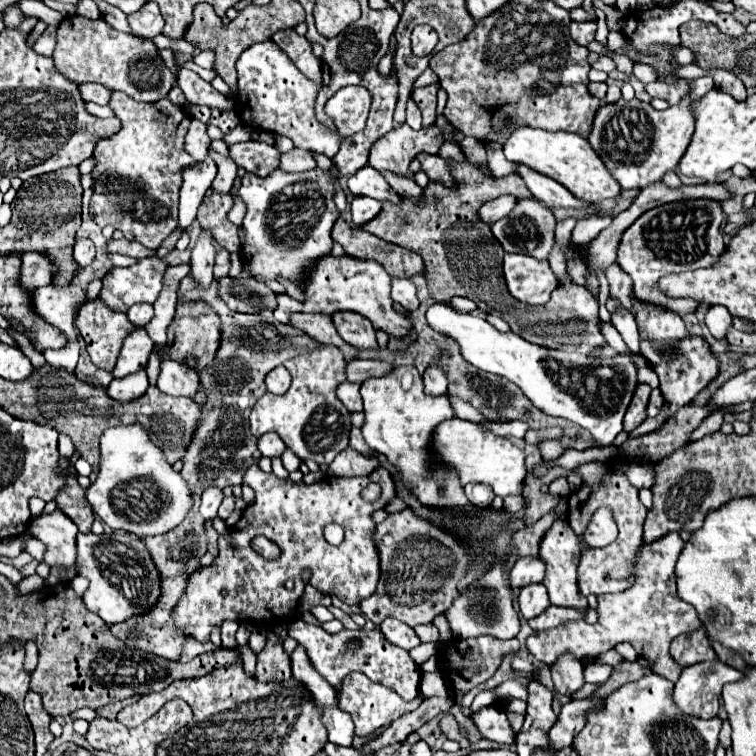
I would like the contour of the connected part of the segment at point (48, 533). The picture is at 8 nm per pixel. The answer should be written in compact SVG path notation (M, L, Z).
M60 509L34 517L28 531L46 545L44 563L60 569L70 569L74 565L74 535L78 527Z

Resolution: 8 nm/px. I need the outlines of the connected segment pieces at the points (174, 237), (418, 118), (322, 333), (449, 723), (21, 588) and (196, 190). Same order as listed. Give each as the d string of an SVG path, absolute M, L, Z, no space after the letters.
M175 230L169 237L161 244L161 246L156 250L156 255L159 258L164 258L169 254L174 248L177 240L181 237L184 230Z
M410 99L408 101L408 107L406 107L406 123L414 129L420 129L422 127L422 115L420 115L420 109L414 105L414 101Z
M294 313L291 314L290 319L294 327L304 329L312 337L318 337L318 341L324 341L326 345L336 345L340 349L346 345L338 337L330 315L324 315L324 313Z
M450 713L442 715L442 719L440 719L440 729L446 733L448 739L456 739L456 741L460 741L460 747L468 747L468 739L464 739L464 737L460 735L460 731L458 731L458 723L456 723L454 715L450 715Z
M28 577L28 579L22 579L20 583L16 583L14 587L16 587L16 593L18 595L24 595L24 593L32 593L32 591L38 591L38 589L42 589L42 585L44 585L44 579L40 579L40 577Z
M208 155L204 161L182 169L182 189L180 189L180 221L178 227L186 229L194 223L196 211L204 199L204 193L210 189L210 183L216 175L218 167L214 159Z

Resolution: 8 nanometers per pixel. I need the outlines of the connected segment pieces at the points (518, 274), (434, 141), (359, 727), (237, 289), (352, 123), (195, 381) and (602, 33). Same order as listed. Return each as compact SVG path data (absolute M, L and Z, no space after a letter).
M504 255L504 279L514 299L528 305L542 305L556 289L548 261L538 261L530 255Z
M406 123L396 125L392 131L376 139L370 149L370 165L378 171L394 171L412 177L408 169L410 161L420 151L438 151L434 145L442 145L444 137L438 127L414 131Z
M350 673L350 675L346 675L344 687L342 687L342 691L338 691L338 697L340 697L342 709L352 715L352 719L354 719L354 723L356 723L356 735L360 735L360 737L372 735L376 729L380 729L380 727L384 727L384 725L390 725L390 723L396 721L402 713L414 711L414 709L422 703L420 697L416 697L412 703L404 703L402 697L398 697L392 689L370 681L364 673Z
M220 277L218 283L218 295L220 299L238 313L258 313L260 309L274 311L274 291L266 287L260 281L240 281L234 277Z
M350 85L338 89L324 105L326 115L332 119L338 134L344 139L366 126L372 95L366 87Z
M162 353L160 377L158 377L158 389L170 395L184 395L194 397L198 393L200 377L194 367L188 367L186 363L171 360Z
M593 6L594 12L598 17L597 21L597 31L595 35L595 39L607 46L607 37L609 35L609 29L606 25L606 20L605 20L605 14L602 10L597 9L596 7Z

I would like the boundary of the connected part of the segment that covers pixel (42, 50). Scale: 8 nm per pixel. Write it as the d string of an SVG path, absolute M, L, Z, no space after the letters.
M50 25L50 27L46 27L46 31L40 35L40 39L36 41L36 45L34 45L34 49L40 53L40 55L46 55L46 57L52 57L54 55L54 45L56 45L56 41L54 41L54 29L56 29L58 25Z

